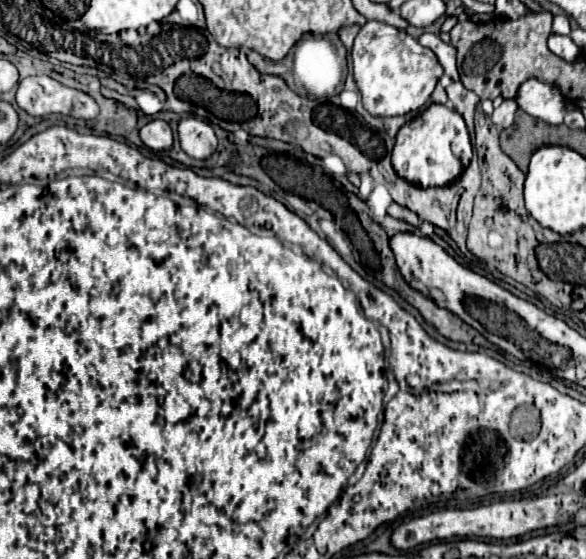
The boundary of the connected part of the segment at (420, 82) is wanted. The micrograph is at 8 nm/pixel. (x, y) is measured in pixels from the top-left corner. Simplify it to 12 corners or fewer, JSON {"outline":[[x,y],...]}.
{"outline":[[378,20],[352,66],[372,116],[420,110],[444,74],[432,50]]}

